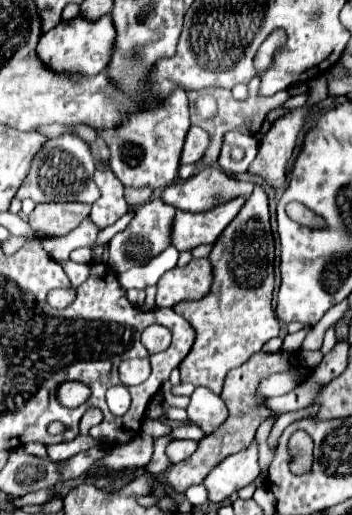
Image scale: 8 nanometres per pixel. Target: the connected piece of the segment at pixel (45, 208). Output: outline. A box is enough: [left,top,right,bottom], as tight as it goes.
[29,203,89,237]

